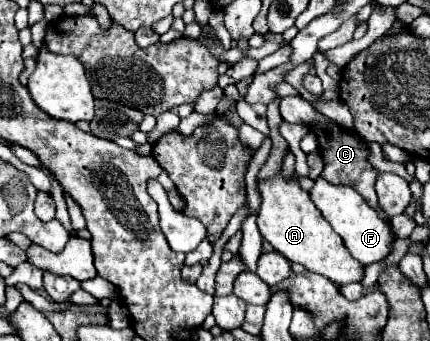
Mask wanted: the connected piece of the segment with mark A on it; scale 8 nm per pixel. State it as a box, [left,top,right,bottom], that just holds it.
[257,172,363,286]

